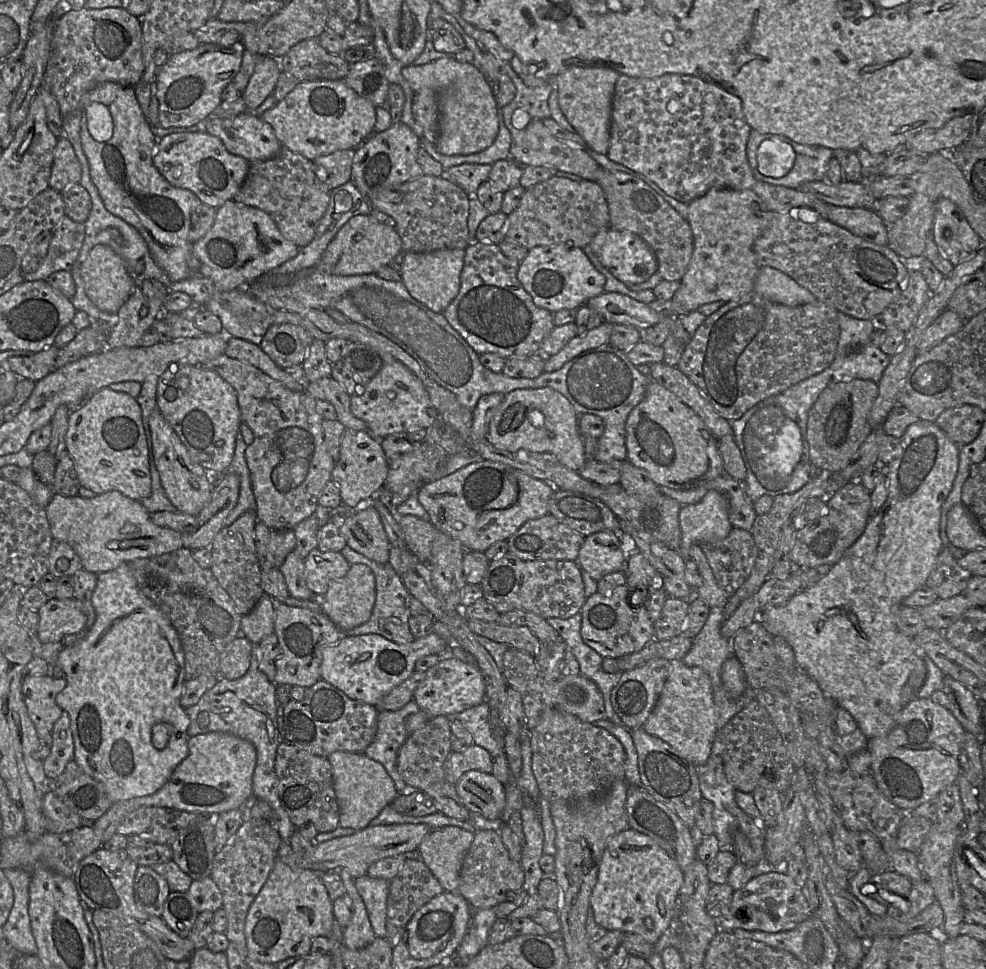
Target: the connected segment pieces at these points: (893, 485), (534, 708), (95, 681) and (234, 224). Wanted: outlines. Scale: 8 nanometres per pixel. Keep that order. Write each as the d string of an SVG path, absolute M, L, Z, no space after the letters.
M919 420L908 426L900 439L899 455L887 466L887 499L877 514L869 519L863 534L846 550L841 559L831 567L828 574L821 577L815 585L799 591L784 605L760 611L757 617L767 632L773 636L782 636L788 642L794 651L797 667L816 681L823 693L834 699L839 707L844 708L851 714L857 722L858 728L868 739L887 735L894 726L897 714L905 706L904 686L913 669L915 658L920 653L913 639L908 638L899 631L897 627L897 611L902 605L904 598L926 585L926 581L943 549L940 538L941 508L952 489L958 464L959 445L952 442L935 422Z
M515 648L505 652L502 674L508 686L521 695L529 730L536 726L546 710L552 708L574 715L587 723L606 719L603 697L598 686L580 674L561 676L557 680L548 681L541 674L534 657Z
M121 563L116 569L97 574L97 584L92 594L92 604L96 613L95 623L81 641L65 647L54 665L65 673L66 686L56 696L57 705L68 713L74 741L74 760L83 771L100 782L110 800L115 803L135 797L147 796L159 790L171 777L175 768L188 755L188 728L190 720L180 704L182 687L185 682L185 659L177 631L169 618L138 587L129 565Z
M233 200L216 209L215 221L205 236L193 243L193 254L200 262L198 274L213 281L220 291L245 288L249 283L294 258L300 248L285 239L266 212Z

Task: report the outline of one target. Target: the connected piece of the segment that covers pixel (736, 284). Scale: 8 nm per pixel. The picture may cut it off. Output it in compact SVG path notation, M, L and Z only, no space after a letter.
M713 188L688 203L686 220L693 233L693 253L672 302L688 314L703 304L736 301L754 291L759 266L753 244L768 225L770 211L751 190Z

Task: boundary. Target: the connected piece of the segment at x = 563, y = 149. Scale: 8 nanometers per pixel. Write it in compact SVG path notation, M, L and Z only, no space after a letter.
M531 118L525 129L511 129L511 157L519 165L553 167L562 172L576 174L584 180L597 181L600 177L600 165L587 153L585 148L571 145L557 139L538 118Z

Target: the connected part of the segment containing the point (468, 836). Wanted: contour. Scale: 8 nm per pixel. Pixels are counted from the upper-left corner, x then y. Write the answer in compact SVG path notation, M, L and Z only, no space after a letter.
M456 826L433 829L420 843L422 860L445 892L458 892L464 857L474 835Z

